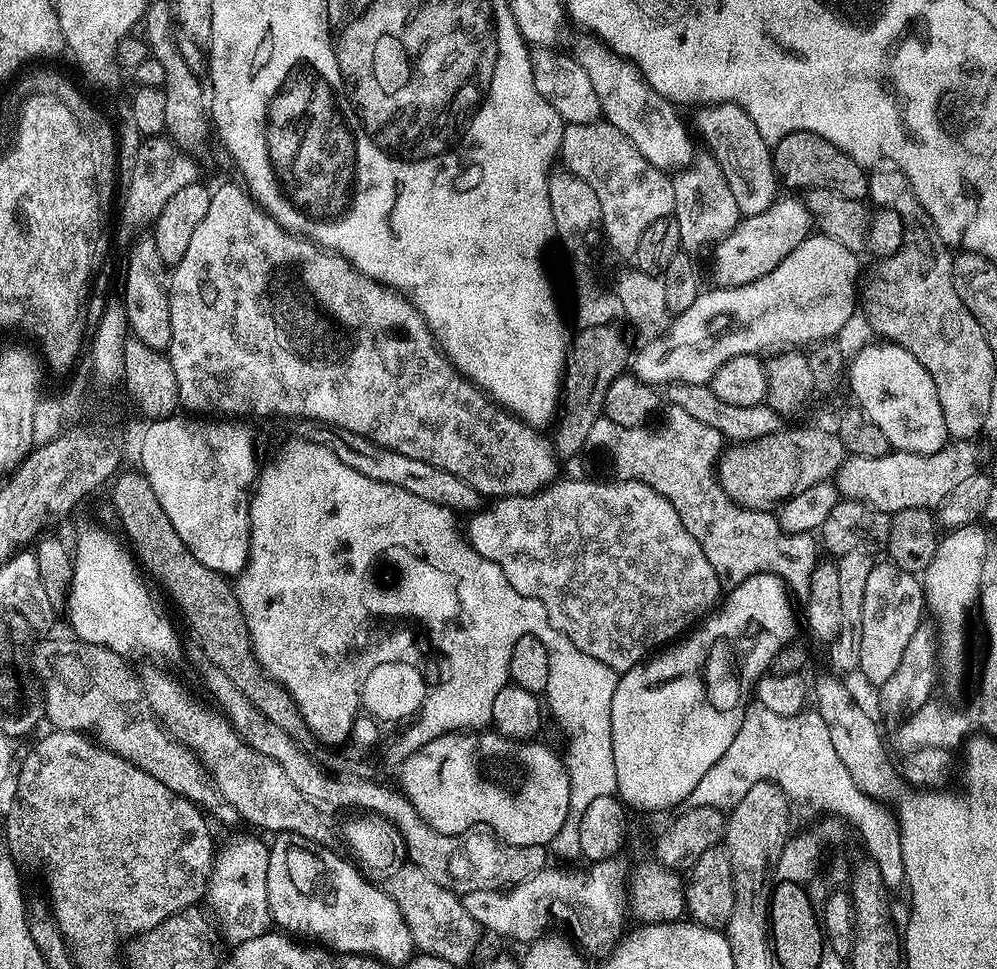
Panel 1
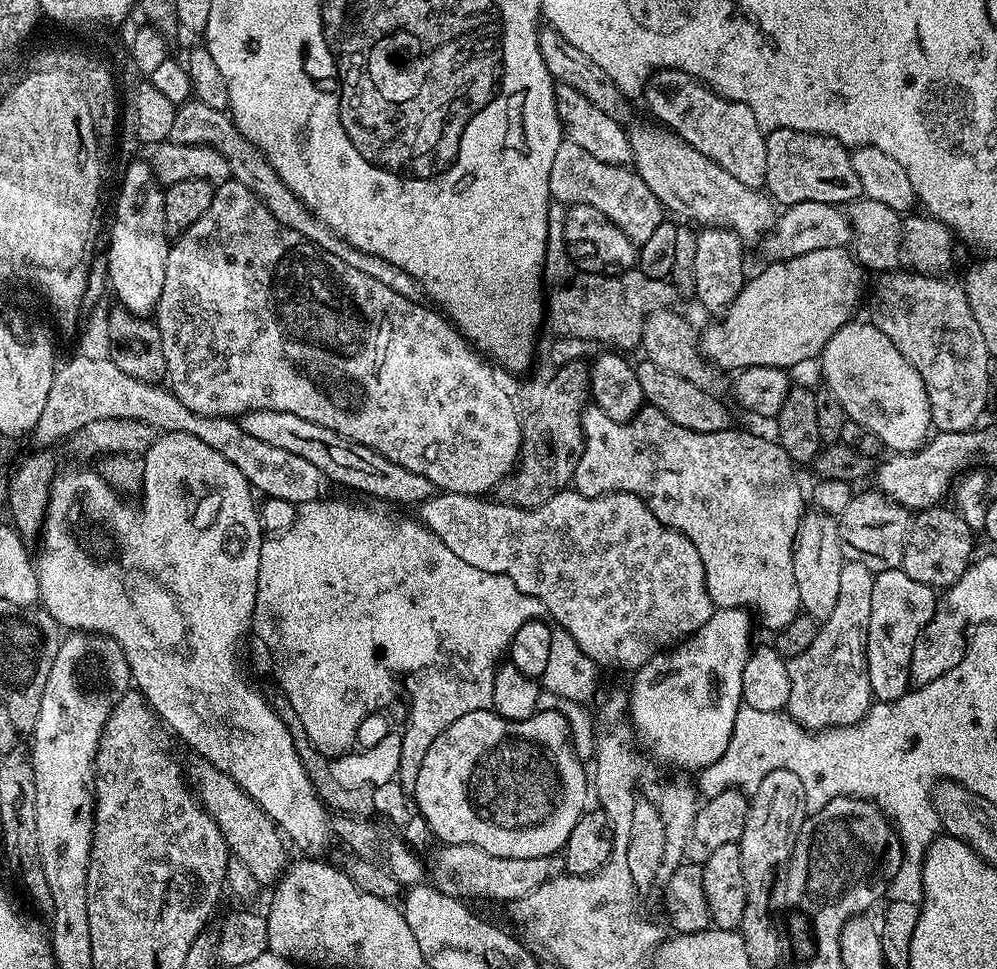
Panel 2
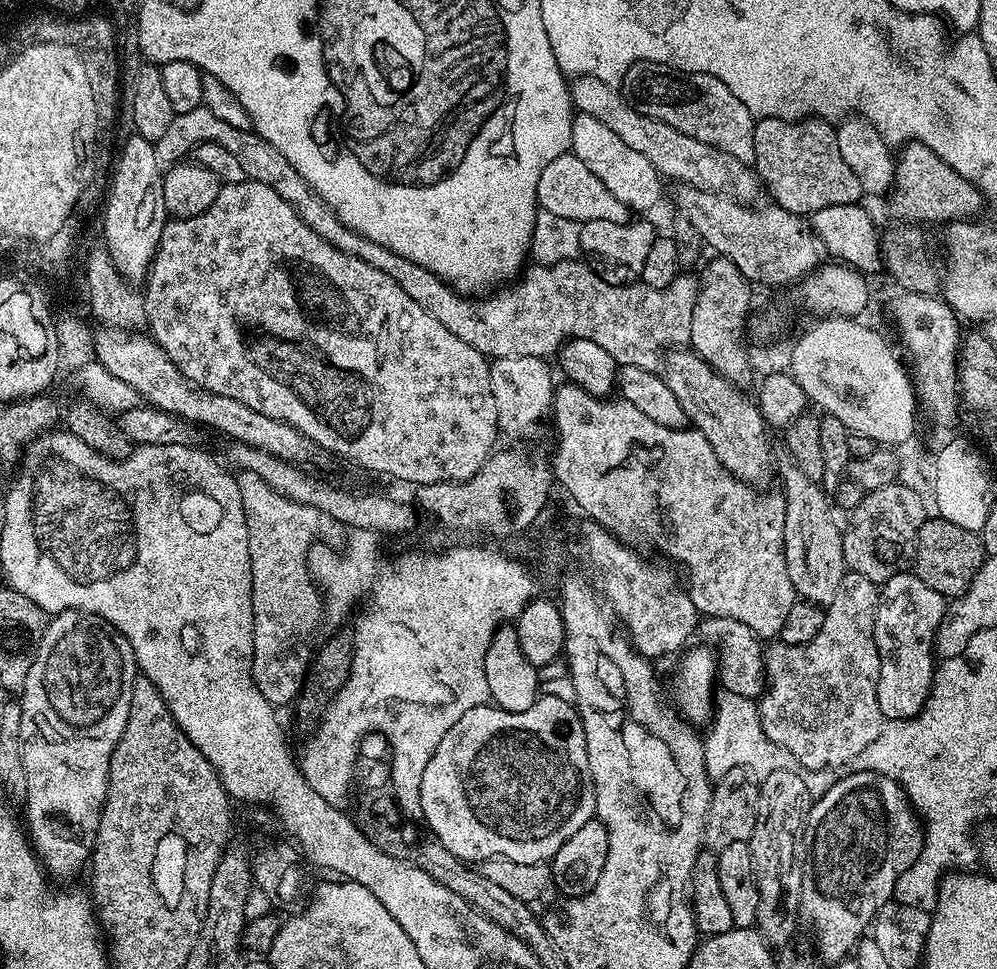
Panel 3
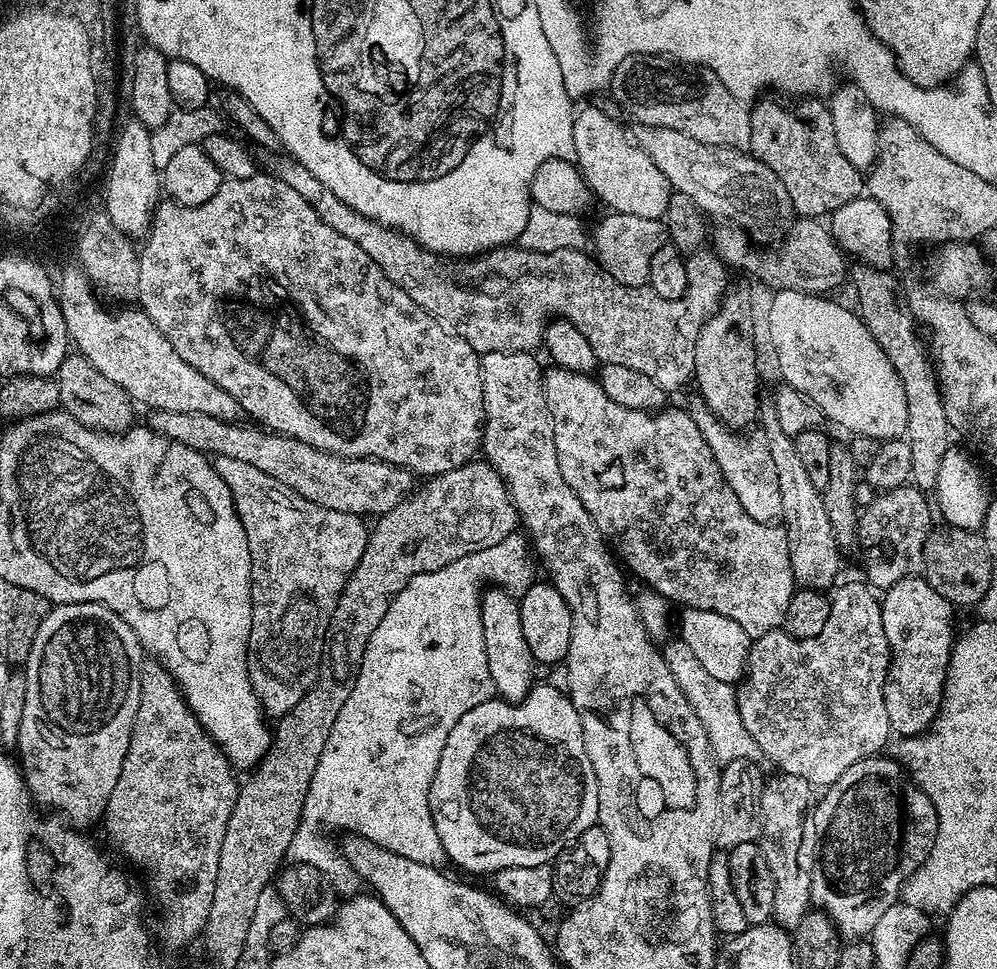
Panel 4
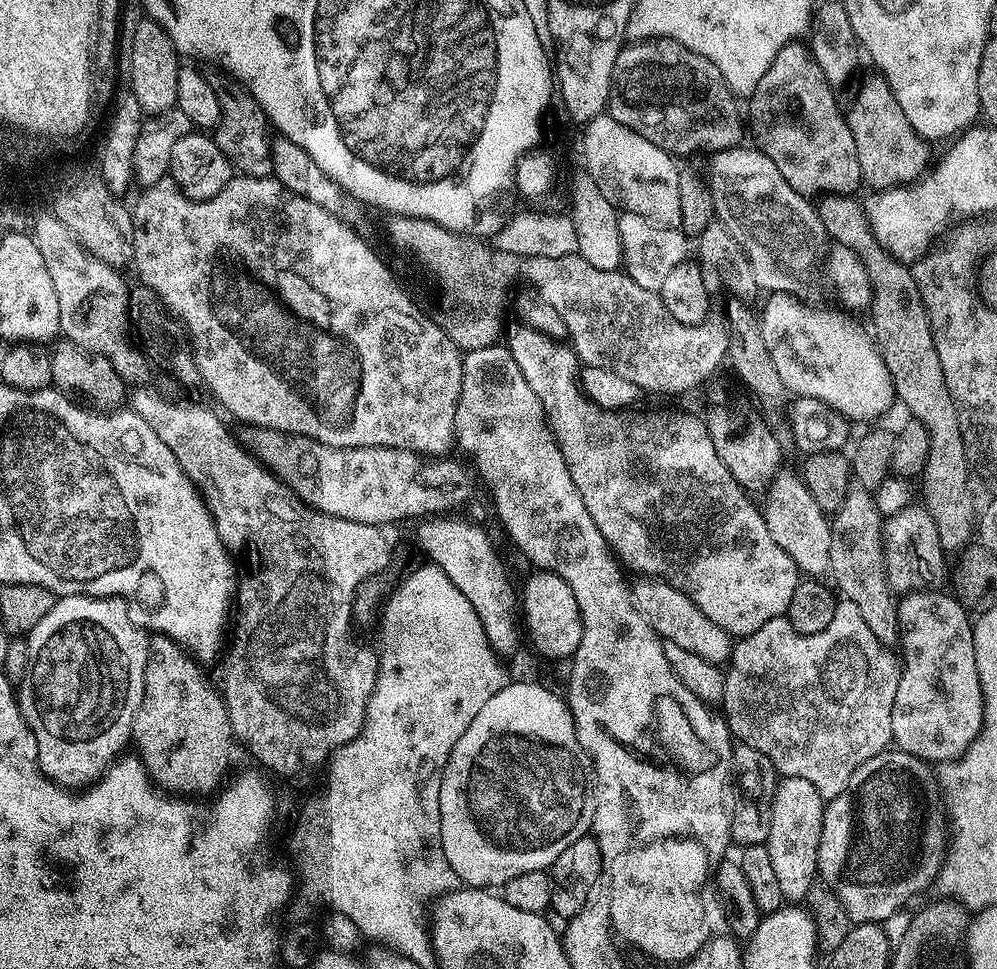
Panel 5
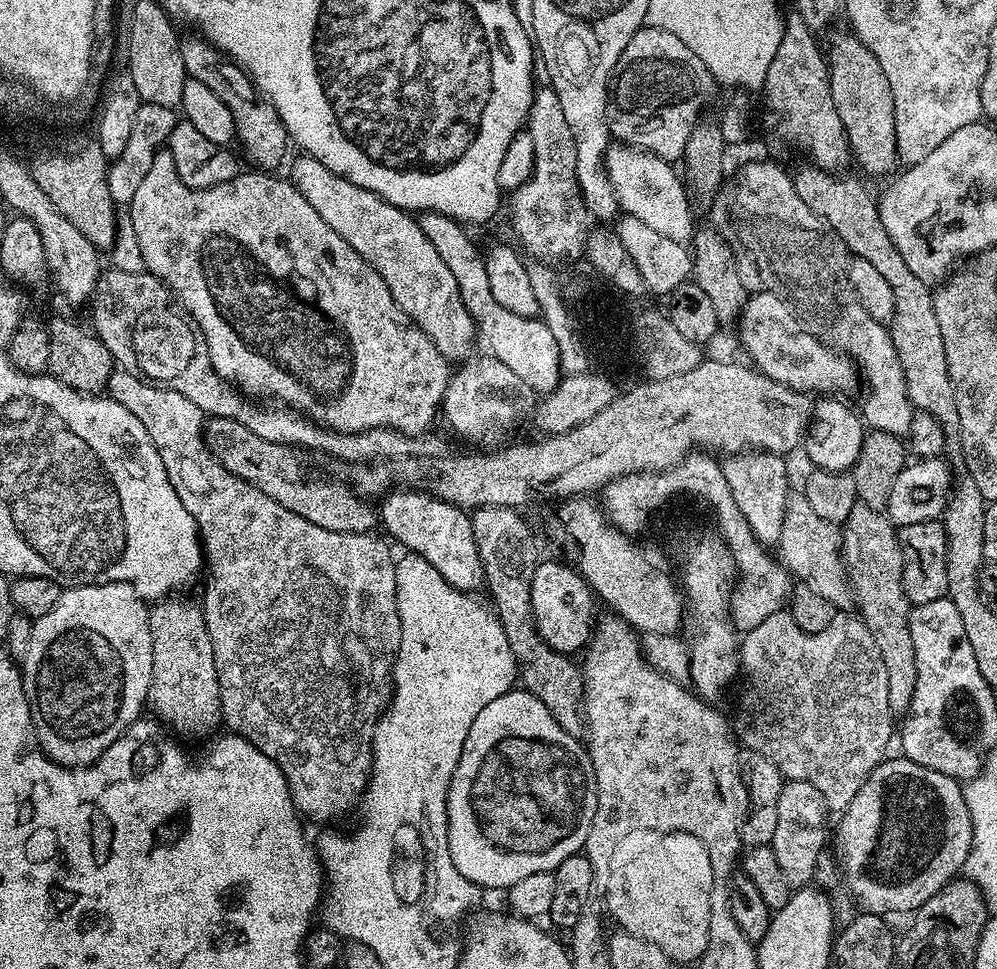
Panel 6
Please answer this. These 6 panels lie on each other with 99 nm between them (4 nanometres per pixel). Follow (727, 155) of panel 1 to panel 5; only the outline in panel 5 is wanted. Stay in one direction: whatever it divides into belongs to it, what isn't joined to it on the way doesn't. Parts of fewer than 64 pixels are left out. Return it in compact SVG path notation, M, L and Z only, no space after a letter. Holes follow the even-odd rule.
M641 40L621 47L616 54L614 70L608 82L607 115L614 117L622 126L630 126L646 142L654 142L662 150L671 152L673 157L688 156L691 152L715 154L728 148L735 148L746 136L746 120L737 97L726 86L718 66L702 54L694 54L686 46L673 40Z

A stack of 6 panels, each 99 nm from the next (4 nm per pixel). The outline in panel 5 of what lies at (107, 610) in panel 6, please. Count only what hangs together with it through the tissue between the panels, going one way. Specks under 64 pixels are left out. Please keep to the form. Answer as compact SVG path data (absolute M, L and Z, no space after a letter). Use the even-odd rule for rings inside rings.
M61 596L56 604L34 626L32 632L27 633L28 673L18 684L18 703L20 713L24 715L24 721L30 726L36 743L36 762L40 765L40 773L53 784L59 784L65 790L84 790L96 783L103 777L104 773L116 763L118 757L129 747L132 738L132 727L134 726L134 714L142 702L142 690L144 689L144 671L146 670L146 654L148 653L148 636L145 629L140 628L130 618L128 603L121 600L119 596Z

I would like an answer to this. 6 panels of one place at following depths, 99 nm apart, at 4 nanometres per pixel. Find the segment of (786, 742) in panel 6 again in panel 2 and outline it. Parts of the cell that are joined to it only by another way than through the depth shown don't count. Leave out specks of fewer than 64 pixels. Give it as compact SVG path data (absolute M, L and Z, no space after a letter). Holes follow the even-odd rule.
M845 560L834 614L822 621L814 643L802 650L802 654L788 660L790 698L786 712L804 728L827 730L859 725L874 703L866 662L866 642L875 581L874 573L862 562Z

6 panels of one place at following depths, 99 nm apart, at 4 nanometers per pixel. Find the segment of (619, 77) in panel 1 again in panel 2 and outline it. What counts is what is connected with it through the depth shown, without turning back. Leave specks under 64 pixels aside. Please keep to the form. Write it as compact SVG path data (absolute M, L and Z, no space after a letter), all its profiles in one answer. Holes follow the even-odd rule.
M663 126L655 127L631 129L630 139L634 170L642 182L650 186L661 208L673 217L681 216L684 219L681 221L700 224L696 226L730 228L745 242L759 241L772 231L778 212L773 201L763 191L742 186L734 174L726 174L722 166L694 150L694 146L687 144L681 136Z

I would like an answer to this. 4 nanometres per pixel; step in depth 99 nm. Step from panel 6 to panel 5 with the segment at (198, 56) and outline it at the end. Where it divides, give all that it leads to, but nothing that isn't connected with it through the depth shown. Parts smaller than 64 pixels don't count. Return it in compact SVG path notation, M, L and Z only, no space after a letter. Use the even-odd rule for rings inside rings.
M212 70L207 73L207 77L210 86L214 86L218 94L220 107L220 120L214 129L218 150L226 154L233 169L241 176L272 176L272 142L262 106L258 106L247 88L227 72Z

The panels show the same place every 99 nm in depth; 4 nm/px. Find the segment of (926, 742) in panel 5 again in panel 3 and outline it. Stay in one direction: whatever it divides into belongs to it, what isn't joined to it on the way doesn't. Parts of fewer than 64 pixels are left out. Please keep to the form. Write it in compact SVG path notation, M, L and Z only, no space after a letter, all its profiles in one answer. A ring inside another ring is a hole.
M905 570L879 589L874 618L874 642L878 646L878 706L885 721L909 720L919 716L932 693L938 667L934 655L936 632L946 613L946 597L930 590L922 578Z

